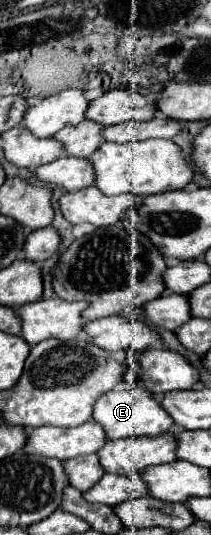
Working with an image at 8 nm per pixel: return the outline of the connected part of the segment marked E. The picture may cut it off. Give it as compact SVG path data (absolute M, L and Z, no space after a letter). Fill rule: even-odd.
M119 387L113 389L109 393L105 393L103 397L99 397L99 401L95 403L93 409L93 421L101 423L107 437L109 439L127 439L127 437L155 437L155 435L163 435L167 433L175 421L171 421L169 413L163 409L163 405L153 397L153 393L145 387Z

